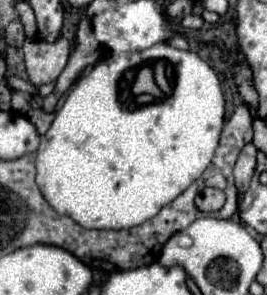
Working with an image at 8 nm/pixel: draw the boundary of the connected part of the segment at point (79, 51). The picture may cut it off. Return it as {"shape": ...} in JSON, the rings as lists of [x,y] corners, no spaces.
{"shape":[[[83,17],[79,21],[79,25],[77,25],[77,39],[75,41],[77,41],[77,45],[75,45],[75,49],[73,49],[73,53],[69,57],[67,67],[61,71],[61,75],[59,75],[59,79],[55,83],[53,93],[47,95],[45,101],[43,101],[43,109],[45,111],[53,111],[57,101],[59,101],[59,97],[71,87],[75,77],[83,69],[87,69],[87,65],[93,65],[99,59],[101,47],[97,45],[97,41],[95,41],[95,37],[91,33],[91,23],[89,23],[87,17]]]}

